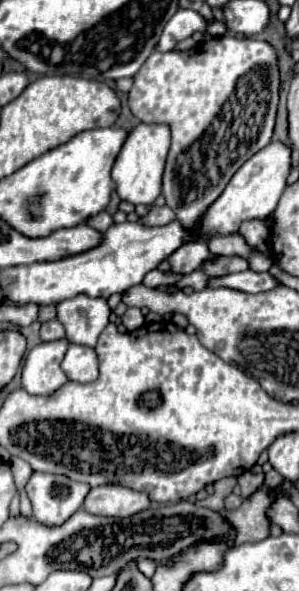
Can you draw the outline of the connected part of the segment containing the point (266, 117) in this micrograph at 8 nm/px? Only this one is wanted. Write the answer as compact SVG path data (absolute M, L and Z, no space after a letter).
M230 34L216 36L214 40L202 42L186 52L172 50L164 54L154 50L134 76L134 86L128 98L130 110L142 122L166 122L172 128L172 146L164 170L162 194L166 206L174 210L176 218L186 228L192 228L200 220L204 208L220 196L232 174L270 142L278 106L278 88L280 80L272 46Z

